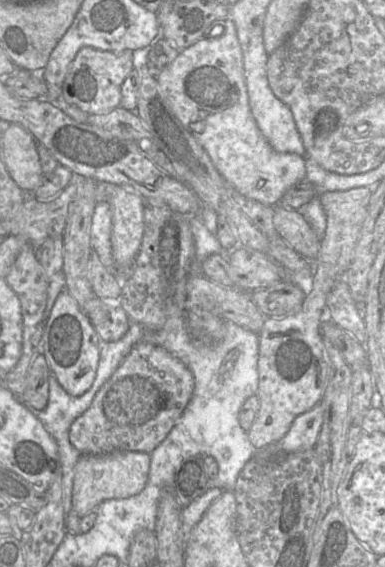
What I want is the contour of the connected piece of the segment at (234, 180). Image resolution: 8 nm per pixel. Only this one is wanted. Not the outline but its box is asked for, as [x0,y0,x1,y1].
[157,18,305,207]

